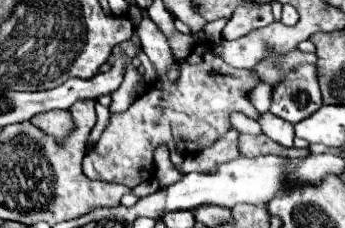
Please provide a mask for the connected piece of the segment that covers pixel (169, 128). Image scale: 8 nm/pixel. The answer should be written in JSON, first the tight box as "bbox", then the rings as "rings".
{"bbox":[82,18,262,188],"rings":[[[144,18],[140,24],[140,40],[146,56],[156,68],[156,84],[148,84],[146,92],[138,96],[126,112],[110,114],[108,128],[82,162],[82,170],[90,180],[116,182],[134,188],[140,182],[154,178],[154,150],[160,144],[170,150],[178,150],[182,156],[196,154],[210,148],[228,130],[232,130],[230,116],[234,112],[242,112],[254,120],[260,116],[260,112],[252,106],[248,92],[262,80],[258,80],[254,70],[240,70],[224,64],[224,60],[212,52],[210,42],[196,44],[190,56],[180,62],[178,80],[170,82],[168,68],[176,60],[172,58],[174,54],[164,32],[150,18]]]}

